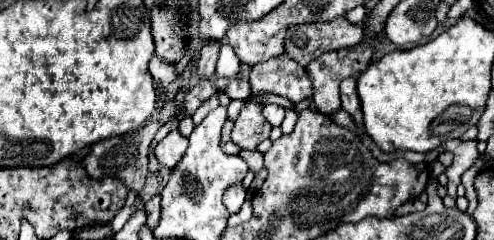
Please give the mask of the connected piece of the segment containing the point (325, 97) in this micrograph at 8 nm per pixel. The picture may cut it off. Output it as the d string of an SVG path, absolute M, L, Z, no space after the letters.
M365 40L353 48L341 48L319 56L307 66L313 82L313 102L321 114L333 114L341 108L339 84L343 78L365 70L371 64L375 48Z

